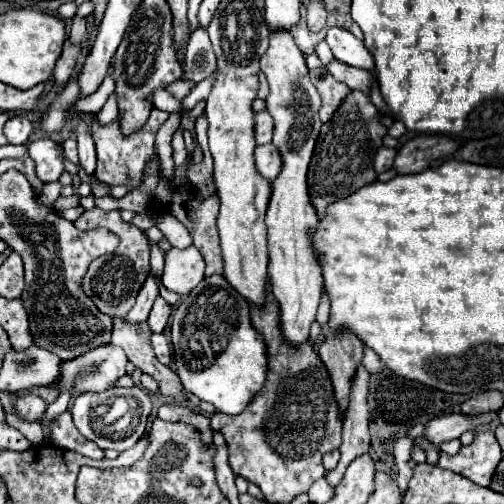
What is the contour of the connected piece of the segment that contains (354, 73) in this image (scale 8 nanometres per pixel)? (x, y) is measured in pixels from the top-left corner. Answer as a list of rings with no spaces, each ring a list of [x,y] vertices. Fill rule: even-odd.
[[[330,60],[328,64],[324,64],[324,68],[326,68],[336,80],[348,84],[348,88],[356,88],[356,90],[368,92],[368,84],[370,84],[370,74],[368,74],[368,70],[344,66],[344,62],[338,62],[338,60]]]

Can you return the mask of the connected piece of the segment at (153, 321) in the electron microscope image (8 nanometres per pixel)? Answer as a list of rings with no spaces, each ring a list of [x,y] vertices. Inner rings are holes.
[[[156,298],[154,306],[152,306],[152,312],[148,316],[148,324],[150,324],[150,330],[152,332],[164,332],[166,324],[168,324],[168,318],[170,318],[170,304],[164,300],[164,298]]]

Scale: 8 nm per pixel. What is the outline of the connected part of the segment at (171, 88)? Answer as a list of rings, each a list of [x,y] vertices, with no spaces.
[[[176,80],[176,82],[172,82],[172,84],[166,86],[166,90],[168,90],[174,98],[178,98],[178,100],[182,100],[192,88],[194,88],[194,84],[190,84],[190,82],[182,82],[182,80]]]

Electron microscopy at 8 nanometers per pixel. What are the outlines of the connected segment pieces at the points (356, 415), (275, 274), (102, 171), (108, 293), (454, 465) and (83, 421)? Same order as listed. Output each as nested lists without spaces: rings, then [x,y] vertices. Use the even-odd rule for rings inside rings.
[[[360,364],[356,368],[356,374],[352,378],[352,388],[350,388],[350,402],[348,408],[344,410],[344,428],[342,428],[342,444],[340,444],[340,462],[334,470],[326,472],[326,482],[334,488],[342,476],[348,464],[368,452],[368,380],[370,374],[368,370]]]
[[[270,30],[270,44],[260,58],[260,70],[266,74],[270,94],[266,98],[266,110],[274,120],[272,144],[284,158],[284,168],[278,178],[272,180],[272,198],[266,212],[268,228],[268,276],[274,298],[280,304],[282,334],[290,344],[306,342],[310,336],[310,324],[316,318],[316,308],[322,296],[322,270],[318,254],[314,254],[312,232],[318,226],[318,216],[308,198],[306,172],[314,152],[314,144],[320,132],[320,96],[308,78],[308,66],[304,54],[294,44],[288,30]]]
[[[152,108],[150,110],[150,116],[148,116],[148,122],[140,130],[136,130],[136,134],[124,136],[124,134],[120,134],[120,116],[114,122],[102,126],[98,122],[98,116],[96,114],[90,114],[92,138],[94,138],[94,144],[96,144],[96,152],[98,152],[98,166],[96,166],[94,176],[100,182],[108,184],[108,186],[118,186],[118,184],[128,184],[128,182],[130,182],[130,188],[140,186],[144,164],[154,154],[154,138],[156,138],[156,132],[162,126],[162,122],[166,122],[166,120],[168,120],[168,112],[162,112],[158,108]]]
[[[92,208],[92,210],[86,210],[76,222],[76,228],[98,228],[98,226],[104,226],[108,228],[110,232],[114,232],[118,238],[120,238],[120,246],[116,250],[118,256],[126,258],[126,260],[104,260],[100,262],[96,268],[98,272],[94,274],[94,278],[90,282],[100,282],[100,284],[106,284],[110,288],[84,288],[84,292],[94,300],[94,304],[108,316],[122,316],[128,314],[128,310],[134,306],[136,302],[136,296],[138,296],[138,290],[142,288],[148,272],[150,272],[150,246],[148,246],[148,238],[146,234],[136,228],[134,224],[128,224],[120,218],[120,212],[118,210],[110,210],[110,212],[104,212],[100,208]]]
[[[484,430],[476,432],[474,442],[460,448],[458,454],[448,456],[440,452],[438,466],[470,478],[478,486],[488,486],[500,460],[502,460],[502,450],[500,444],[496,442],[494,432]]]
[[[116,386],[116,388],[110,388],[110,390],[100,392],[100,394],[84,392],[74,400],[74,404],[70,408],[74,424],[84,438],[96,442],[102,450],[114,448],[118,452],[124,452],[138,442],[138,438],[146,430],[150,410],[152,410],[152,400],[138,386],[132,386],[132,388]],[[110,420],[116,420],[116,422],[110,424]]]

